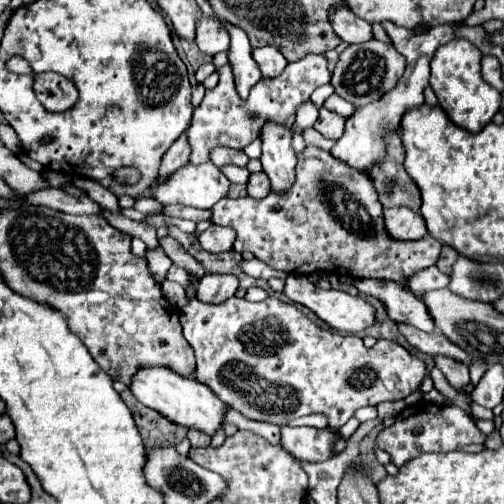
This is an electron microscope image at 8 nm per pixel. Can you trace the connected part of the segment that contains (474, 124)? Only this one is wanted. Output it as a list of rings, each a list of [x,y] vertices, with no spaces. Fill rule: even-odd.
[[[451,40],[451,44],[441,46],[431,60],[429,84],[439,98],[439,106],[445,110],[449,120],[459,128],[477,134],[487,126],[499,112],[501,94],[481,76],[481,50],[467,40]]]

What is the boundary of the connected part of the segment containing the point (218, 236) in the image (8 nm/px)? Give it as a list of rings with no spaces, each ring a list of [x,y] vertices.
[[[211,224],[201,236],[199,236],[201,246],[207,252],[229,252],[235,244],[235,230]]]

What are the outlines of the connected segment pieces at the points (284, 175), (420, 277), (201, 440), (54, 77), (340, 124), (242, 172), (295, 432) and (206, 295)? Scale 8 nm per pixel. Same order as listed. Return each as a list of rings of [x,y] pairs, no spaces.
[[[267,124],[261,134],[263,172],[269,176],[271,190],[283,196],[295,182],[295,152],[291,148],[291,130]]]
[[[437,266],[429,268],[429,270],[421,270],[417,276],[409,278],[407,288],[411,292],[429,292],[435,288],[447,288],[449,284],[449,276],[443,274]]]
[[[189,430],[187,434],[191,446],[197,446],[197,448],[207,448],[211,444],[211,438],[207,434],[201,434],[199,430]]]
[[[55,72],[37,74],[33,90],[37,100],[51,112],[67,110],[69,106],[75,104],[75,98],[77,98],[77,90],[73,82]]]
[[[321,108],[319,118],[317,118],[313,128],[329,140],[339,140],[341,134],[343,134],[343,128],[345,128],[345,118],[331,112],[331,110],[327,110],[327,108]]]
[[[223,166],[225,176],[233,182],[233,184],[245,184],[249,180],[249,170],[247,168],[239,168],[239,166]]]
[[[281,426],[281,446],[299,460],[325,462],[335,456],[335,442],[343,440],[339,430],[309,428],[309,426]]]
[[[207,274],[199,282],[197,298],[203,302],[219,304],[231,298],[237,292],[237,288],[239,288],[239,278],[233,274]]]

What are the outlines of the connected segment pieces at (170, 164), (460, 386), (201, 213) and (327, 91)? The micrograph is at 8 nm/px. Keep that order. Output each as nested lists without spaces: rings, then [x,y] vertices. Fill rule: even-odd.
[[[181,134],[179,142],[175,142],[175,146],[171,146],[167,150],[167,154],[163,156],[161,168],[159,168],[159,178],[167,178],[173,172],[177,172],[179,168],[183,168],[185,164],[189,164],[189,146],[187,146],[187,136]]]
[[[435,358],[437,368],[445,374],[447,382],[457,390],[463,392],[465,386],[469,384],[469,368],[463,366],[461,362],[455,362],[451,358]]]
[[[165,206],[163,214],[165,216],[185,218],[185,220],[193,220],[193,222],[211,220],[211,212],[209,210],[197,210],[197,208],[189,208],[189,206]]]
[[[325,84],[325,86],[321,86],[321,88],[317,88],[313,94],[311,94],[311,102],[317,106],[317,108],[321,108],[323,106],[323,102],[334,93],[334,88],[331,84]]]

